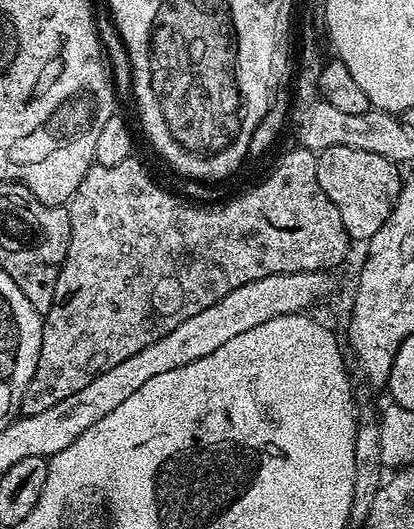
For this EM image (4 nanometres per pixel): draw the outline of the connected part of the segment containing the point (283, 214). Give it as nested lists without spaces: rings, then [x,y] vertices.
[[[296,147],[290,149],[278,161],[278,166],[263,179],[259,185],[251,187],[247,193],[218,205],[215,209],[201,209],[198,205],[189,205],[178,197],[173,197],[166,189],[161,189],[150,178],[150,173],[137,161],[137,156],[132,155],[124,163],[116,163],[116,167],[104,167],[93,164],[90,170],[80,179],[80,187],[70,197],[68,202],[70,214],[70,242],[64,263],[60,267],[60,275],[56,279],[56,295],[52,299],[52,307],[44,314],[42,323],[42,342],[40,355],[36,363],[36,371],[22,395],[21,412],[25,415],[36,415],[40,411],[48,411],[48,407],[56,407],[60,399],[68,399],[68,395],[76,395],[80,387],[88,387],[96,375],[104,375],[108,367],[116,367],[116,363],[124,363],[124,359],[136,355],[136,351],[144,351],[148,343],[156,343],[172,327],[180,327],[184,319],[204,311],[204,307],[212,307],[228,291],[236,291],[236,287],[244,287],[244,283],[252,283],[252,279],[264,279],[264,275],[277,273],[299,273],[300,271],[334,271],[334,268],[350,253],[352,239],[344,227],[344,219],[340,219],[340,211],[336,211],[336,203],[324,195],[324,187],[320,187],[318,178],[318,159],[313,149]]]

